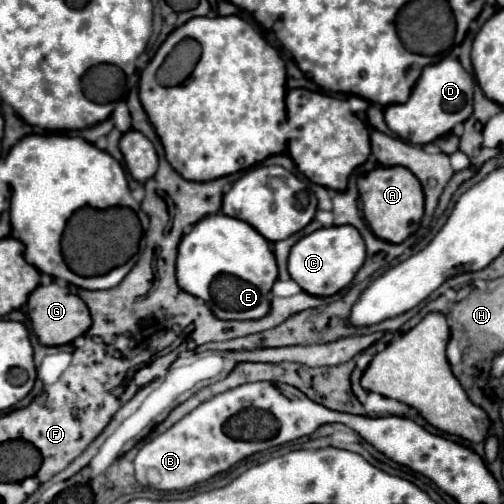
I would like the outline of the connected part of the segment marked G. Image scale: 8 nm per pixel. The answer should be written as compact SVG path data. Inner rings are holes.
M52 282L48 286L38 286L32 292L32 296L28 298L26 306L28 306L28 316L32 320L34 334L38 336L38 340L44 346L70 344L74 338L82 336L90 328L90 324L92 324L88 306L82 302L82 298L72 294L66 286L60 286L56 282Z

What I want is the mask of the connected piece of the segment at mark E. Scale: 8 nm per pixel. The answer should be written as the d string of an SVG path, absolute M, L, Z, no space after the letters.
M224 214L202 218L178 246L178 286L202 298L220 320L260 320L270 312L270 290L278 278L276 258L268 240L250 224Z

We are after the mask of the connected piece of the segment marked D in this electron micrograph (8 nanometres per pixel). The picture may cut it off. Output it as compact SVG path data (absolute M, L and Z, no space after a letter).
M444 58L422 70L406 104L392 104L384 110L388 128L406 142L426 144L438 140L472 116L472 78L456 58Z

